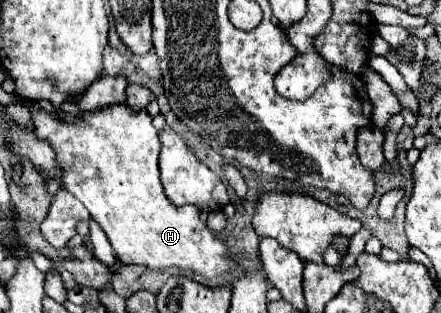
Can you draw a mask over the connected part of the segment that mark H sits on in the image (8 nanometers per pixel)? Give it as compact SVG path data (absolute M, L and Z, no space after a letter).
M24 100L21 104L32 114L34 134L40 140L50 142L54 148L56 164L62 168L62 186L74 194L88 208L90 216L102 226L120 262L146 264L154 270L180 266L192 270L194 274L202 274L204 278L214 278L234 268L234 260L226 256L226 244L220 242L200 220L200 210L192 206L176 208L164 196L158 170L158 130L152 126L152 118L146 108L132 110L128 104L112 104L92 112L80 112L74 122L66 122L58 112L46 112L33 101Z

